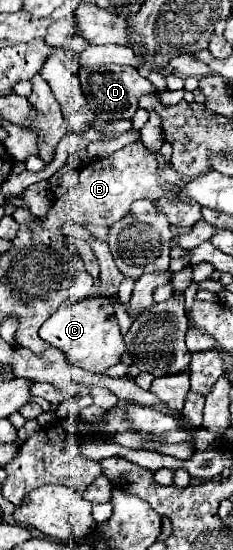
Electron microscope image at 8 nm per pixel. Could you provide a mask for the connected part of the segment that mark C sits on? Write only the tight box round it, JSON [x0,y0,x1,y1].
[39,296,125,374]

